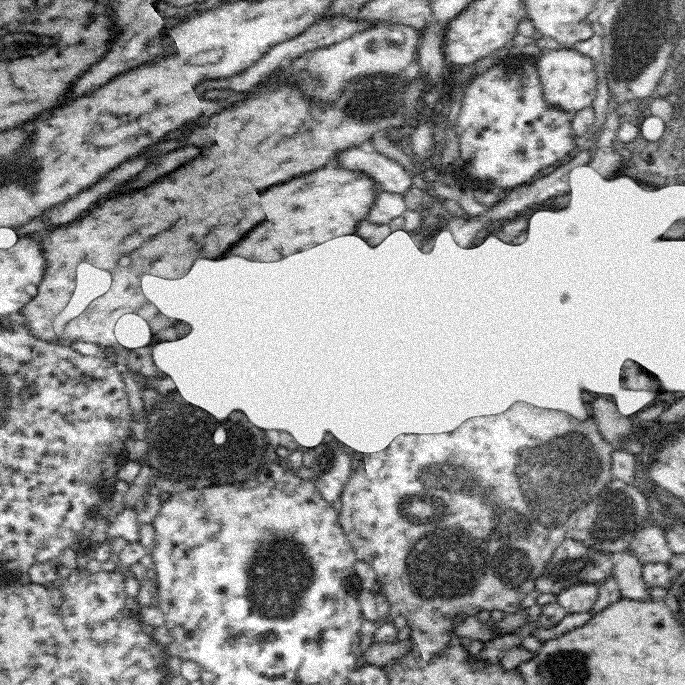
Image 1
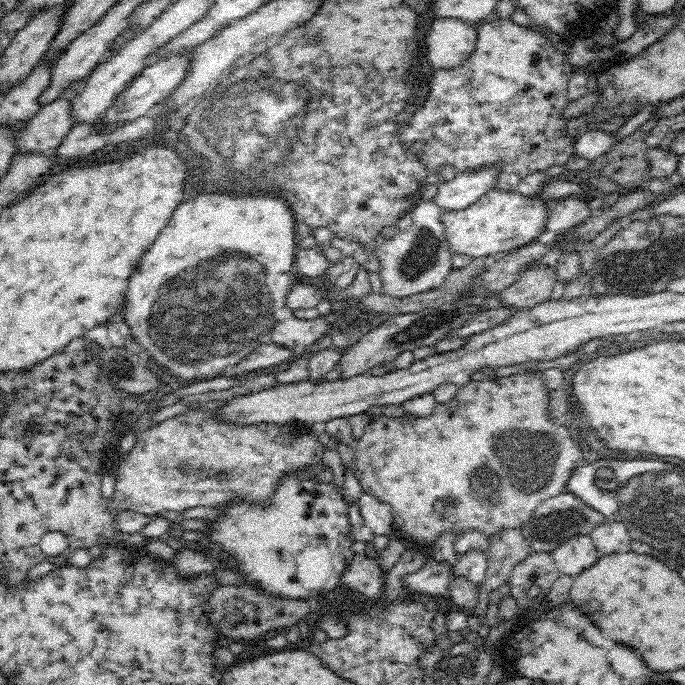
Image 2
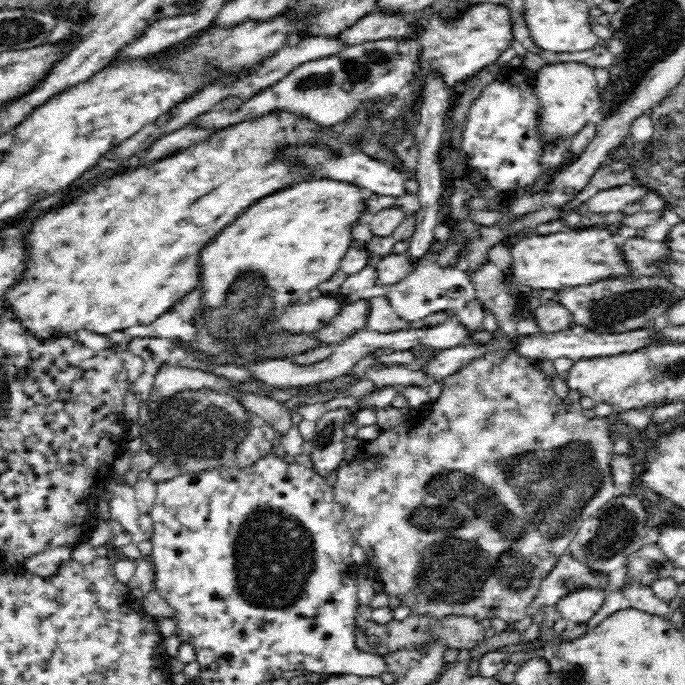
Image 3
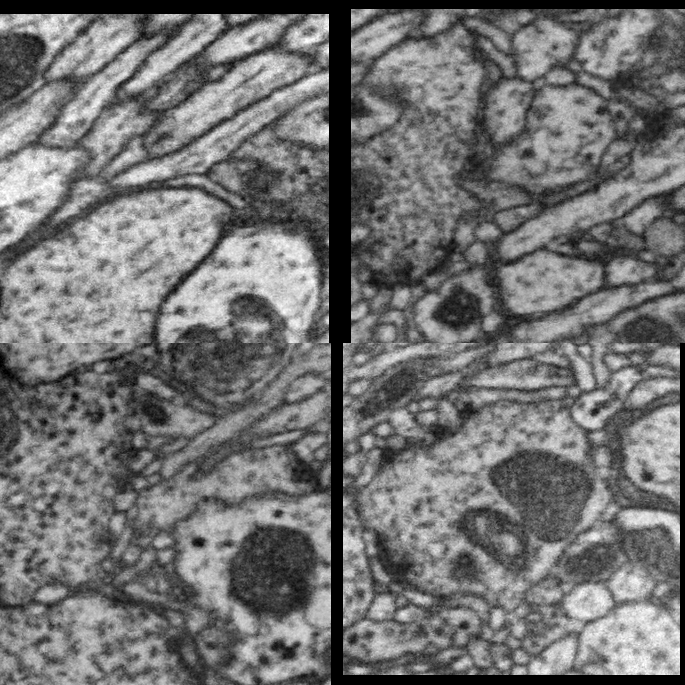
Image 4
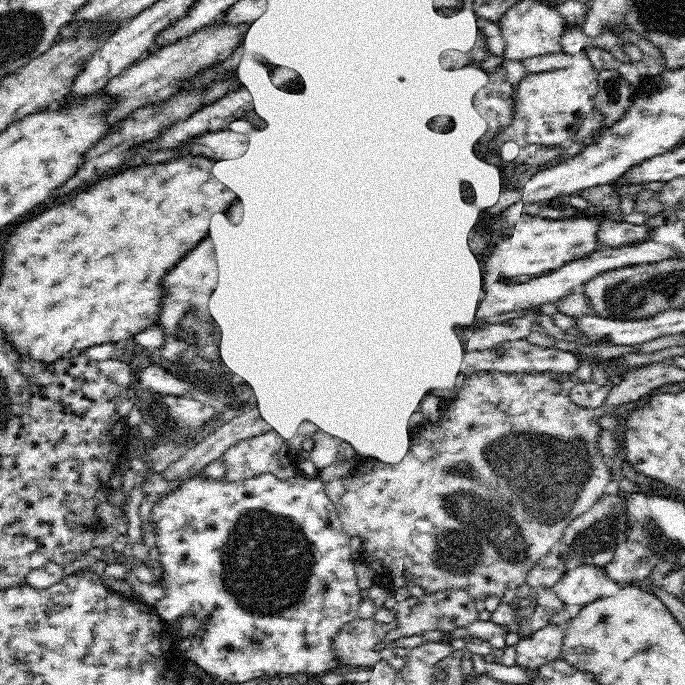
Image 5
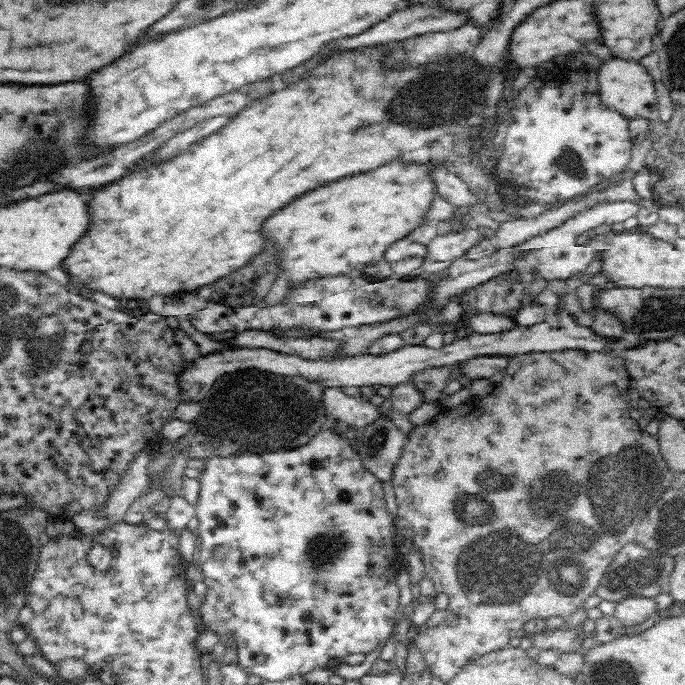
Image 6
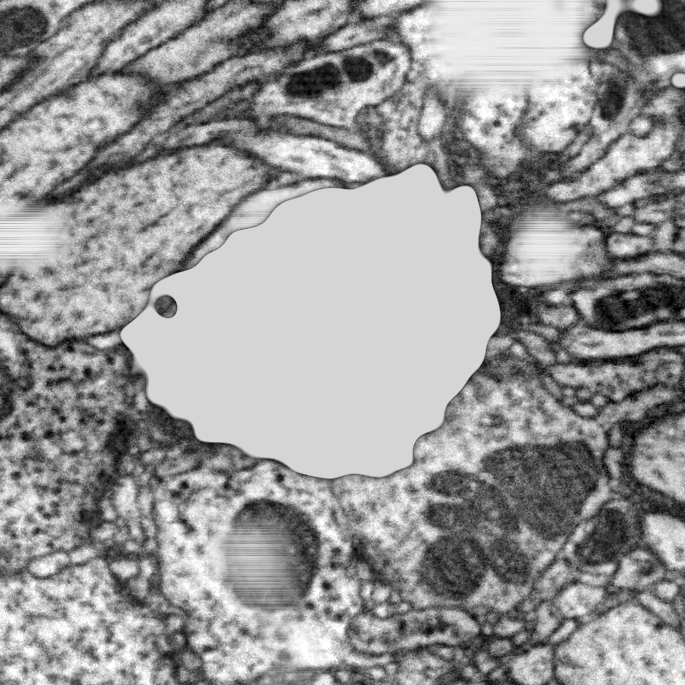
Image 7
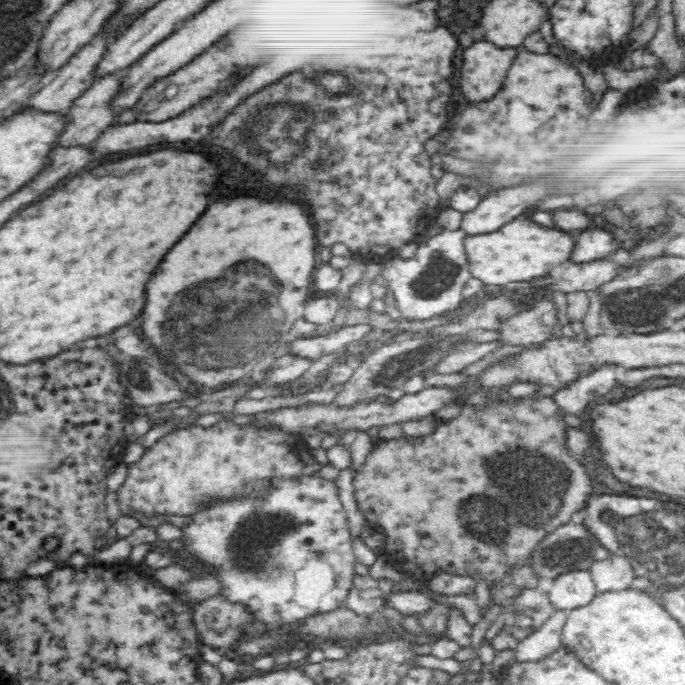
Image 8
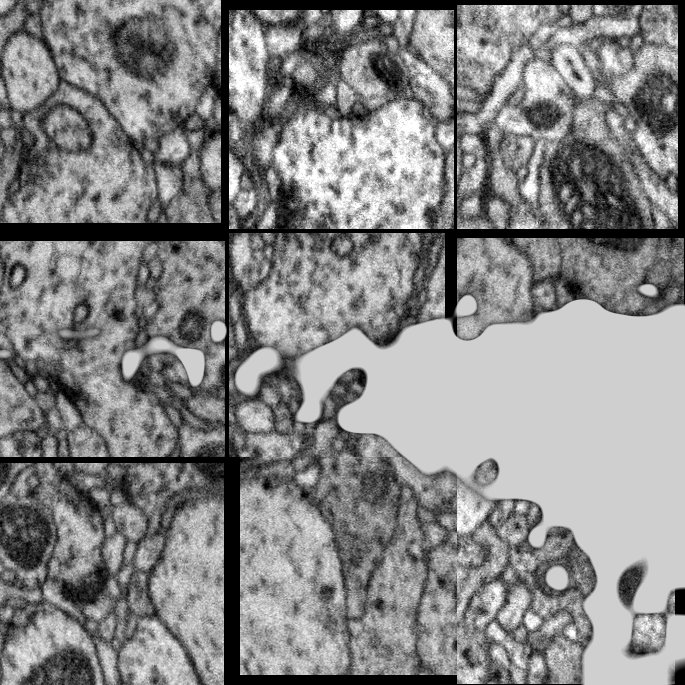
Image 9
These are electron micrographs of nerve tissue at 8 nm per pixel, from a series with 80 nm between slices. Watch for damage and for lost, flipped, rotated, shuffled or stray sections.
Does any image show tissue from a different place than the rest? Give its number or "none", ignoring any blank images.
9

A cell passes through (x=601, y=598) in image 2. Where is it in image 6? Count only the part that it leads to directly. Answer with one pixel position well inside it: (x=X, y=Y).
(x=680, y=683)

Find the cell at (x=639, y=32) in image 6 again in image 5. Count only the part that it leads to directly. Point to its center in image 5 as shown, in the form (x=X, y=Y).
(x=530, y=29)

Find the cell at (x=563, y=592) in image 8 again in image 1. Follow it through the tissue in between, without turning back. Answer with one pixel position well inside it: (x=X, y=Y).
(x=579, y=598)

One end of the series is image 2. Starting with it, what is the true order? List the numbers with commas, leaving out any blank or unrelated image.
2, 8, 4, 5, 7, 3, 1, 6

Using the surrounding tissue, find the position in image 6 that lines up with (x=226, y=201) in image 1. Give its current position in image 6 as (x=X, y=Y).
(x=264, y=166)

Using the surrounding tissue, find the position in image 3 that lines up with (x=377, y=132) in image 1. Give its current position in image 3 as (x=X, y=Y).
(x=382, y=144)

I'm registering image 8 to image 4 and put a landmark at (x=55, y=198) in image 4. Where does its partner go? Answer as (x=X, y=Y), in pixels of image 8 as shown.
(x=56, y=158)

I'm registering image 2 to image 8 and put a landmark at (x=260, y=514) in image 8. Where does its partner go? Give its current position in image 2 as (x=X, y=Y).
(x=262, y=502)

